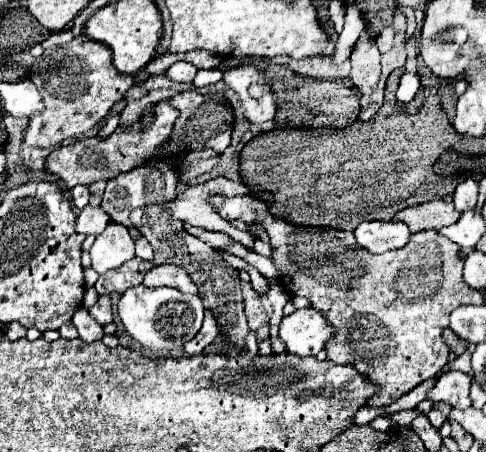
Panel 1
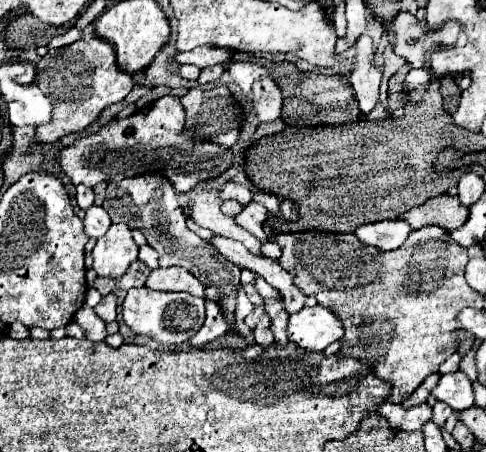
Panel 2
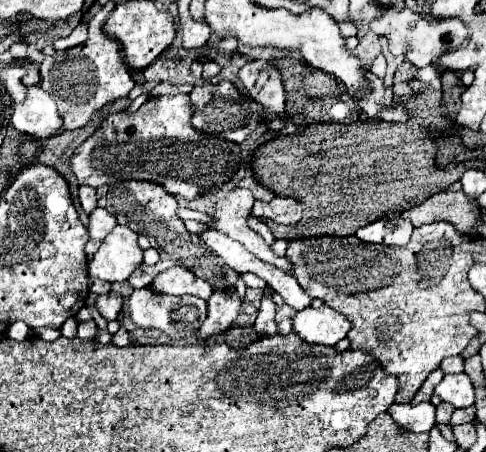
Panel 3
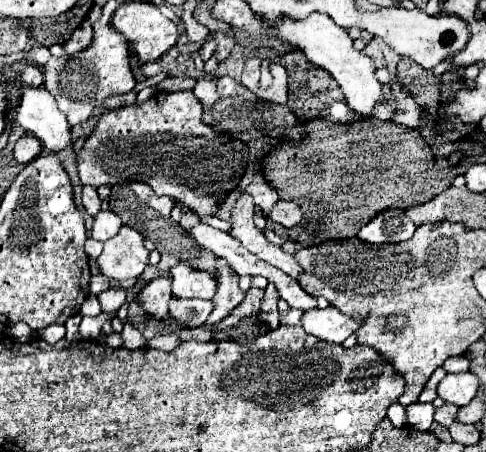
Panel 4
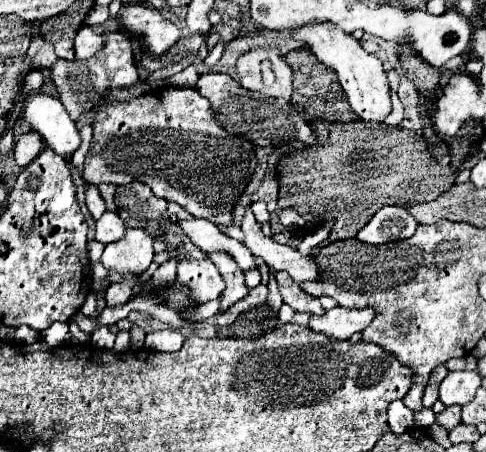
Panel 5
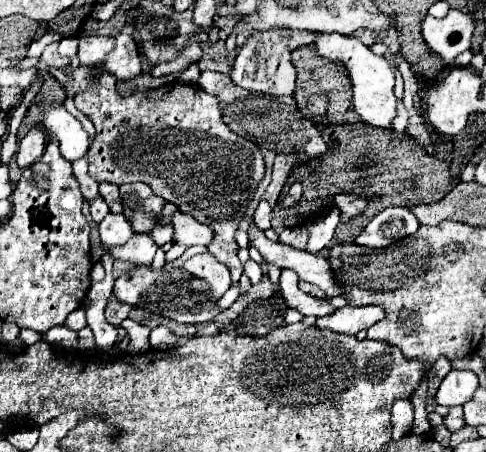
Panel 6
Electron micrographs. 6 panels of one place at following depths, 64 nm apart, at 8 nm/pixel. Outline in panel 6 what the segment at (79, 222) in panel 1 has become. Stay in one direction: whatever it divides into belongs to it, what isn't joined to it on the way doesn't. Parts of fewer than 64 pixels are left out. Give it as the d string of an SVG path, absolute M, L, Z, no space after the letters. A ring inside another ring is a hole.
M112 212L98 224L98 230L100 230L100 242L104 246L126 244L128 236L134 232L124 214L112 214Z

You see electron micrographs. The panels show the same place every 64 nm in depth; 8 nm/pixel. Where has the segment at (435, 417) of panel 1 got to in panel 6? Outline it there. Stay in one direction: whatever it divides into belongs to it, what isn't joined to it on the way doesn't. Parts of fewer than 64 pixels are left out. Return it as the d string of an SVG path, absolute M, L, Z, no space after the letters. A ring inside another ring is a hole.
M452 406L452 408L448 410L448 414L444 416L444 426L446 426L450 432L456 432L456 430L460 430L460 426L464 426L462 406Z

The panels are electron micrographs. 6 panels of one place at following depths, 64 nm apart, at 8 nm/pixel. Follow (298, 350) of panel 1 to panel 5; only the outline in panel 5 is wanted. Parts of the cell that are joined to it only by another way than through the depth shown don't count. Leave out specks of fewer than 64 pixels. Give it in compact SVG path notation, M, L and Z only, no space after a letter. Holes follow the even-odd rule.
M336 306L332 310L326 310L322 316L310 316L308 328L336 340L348 340L354 332L362 332L372 322L372 318L374 312L370 308L346 310Z

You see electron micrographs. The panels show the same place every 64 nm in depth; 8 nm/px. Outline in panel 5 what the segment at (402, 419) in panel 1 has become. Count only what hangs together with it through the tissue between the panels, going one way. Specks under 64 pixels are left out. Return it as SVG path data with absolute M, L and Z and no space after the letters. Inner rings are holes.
M422 408L418 414L414 412L414 422L418 422L422 428L428 428L430 424L434 424L434 412L430 408Z

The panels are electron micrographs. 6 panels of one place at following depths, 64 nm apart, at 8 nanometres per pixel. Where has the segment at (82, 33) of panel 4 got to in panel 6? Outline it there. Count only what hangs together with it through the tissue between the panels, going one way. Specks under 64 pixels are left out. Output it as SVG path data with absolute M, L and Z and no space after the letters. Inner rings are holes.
M80 36L78 38L78 53L80 64L98 66L104 62L104 56L112 50L114 40L110 36Z

